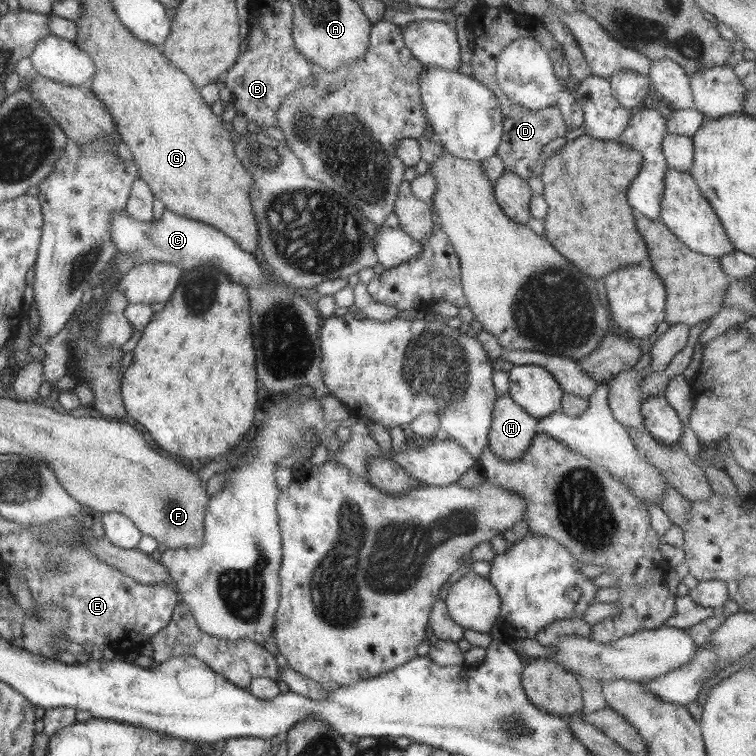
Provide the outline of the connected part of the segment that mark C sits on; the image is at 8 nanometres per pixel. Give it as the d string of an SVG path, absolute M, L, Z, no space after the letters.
M167 208L159 220L145 223L130 218L125 211L121 214L112 214L109 232L111 232L111 242L115 244L115 250L127 252L129 256L133 256L135 264L157 260L174 264L183 270L197 268L201 264L211 264L211 266L217 266L229 281L245 288L249 286L260 288L262 284L267 284L267 280L273 279L261 274L259 262L255 260L255 253L241 250L236 242L219 230L215 230L213 226L183 218Z

